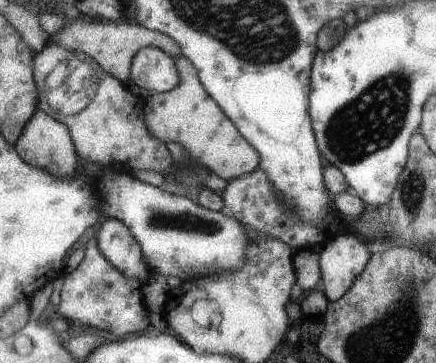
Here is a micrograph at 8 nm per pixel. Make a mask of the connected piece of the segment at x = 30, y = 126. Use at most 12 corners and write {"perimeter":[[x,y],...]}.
{"perimeter":[[36,109],[16,140],[27,164],[71,178],[77,151],[62,121]]}

